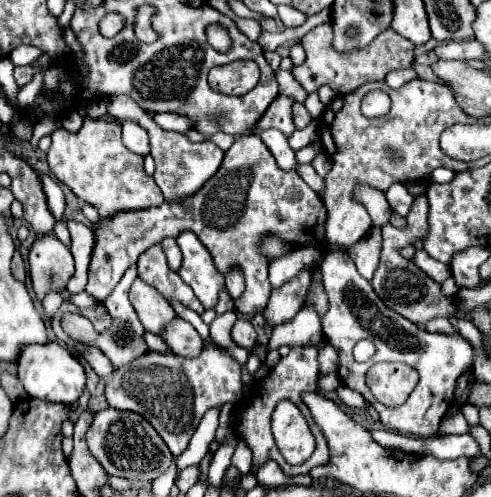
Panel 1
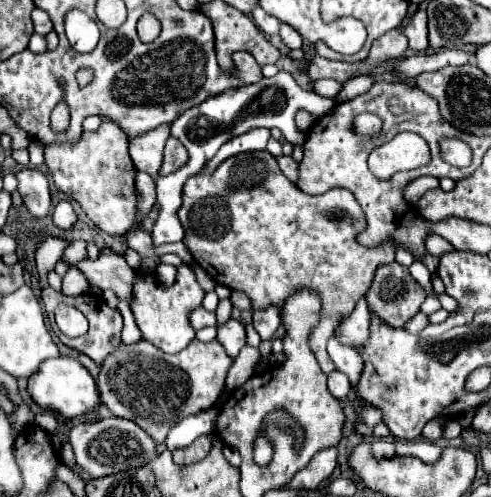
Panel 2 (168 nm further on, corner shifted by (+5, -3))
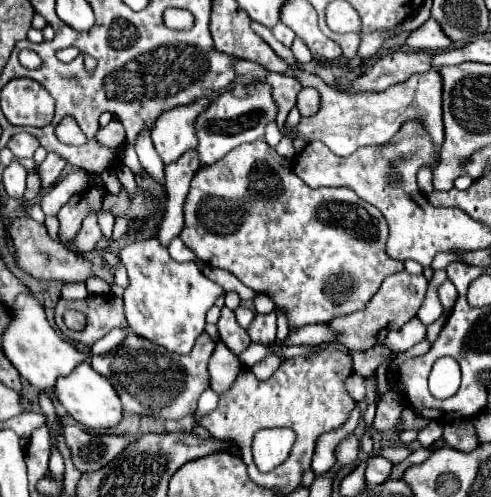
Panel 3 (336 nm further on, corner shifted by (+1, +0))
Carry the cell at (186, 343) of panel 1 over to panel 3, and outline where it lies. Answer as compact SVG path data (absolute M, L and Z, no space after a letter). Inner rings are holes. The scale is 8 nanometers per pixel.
M157 238L125 246L119 252L119 258L125 264L129 276L129 286L125 288L123 302L125 318L131 332L175 354L189 354L195 338L205 328L207 310L215 304L219 296L225 294L225 290L209 278L203 278L201 270L193 262L175 262Z

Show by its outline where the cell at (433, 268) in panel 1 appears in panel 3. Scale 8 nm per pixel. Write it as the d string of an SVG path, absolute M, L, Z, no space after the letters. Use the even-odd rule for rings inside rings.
M445 280L441 286L439 286L439 300L441 300L441 304L443 304L443 314L447 316L449 312L451 312L451 308L455 306L455 300L457 300L457 290L455 290L455 286L453 286L453 282L451 280Z

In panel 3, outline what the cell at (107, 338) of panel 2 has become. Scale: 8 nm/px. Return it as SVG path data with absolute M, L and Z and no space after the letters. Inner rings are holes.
M103 294L103 296L89 296L87 300L79 302L61 302L55 314L57 326L69 340L81 342L85 346L93 346L99 338L103 338L113 328L125 328L127 320L123 314L123 300L115 294ZM65 310L79 310L85 314L87 324L81 332L69 330L63 324L63 312Z

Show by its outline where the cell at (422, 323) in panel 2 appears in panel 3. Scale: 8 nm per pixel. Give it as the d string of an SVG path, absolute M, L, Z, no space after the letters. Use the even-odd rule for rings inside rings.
M411 318L403 328L389 332L385 346L389 346L393 352L405 352L411 346L419 344L425 338L425 332L427 328L417 318Z

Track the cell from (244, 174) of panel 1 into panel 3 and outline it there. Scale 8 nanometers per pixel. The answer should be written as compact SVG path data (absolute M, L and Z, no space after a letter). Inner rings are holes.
M265 142L243 144L219 162L199 168L191 180L183 216L183 242L197 258L209 266L229 270L255 292L267 292L275 306L287 312L291 328L327 324L337 316L361 310L387 276L405 270L403 262L389 258L385 252L389 226L375 206L363 202L349 188L309 188L295 178L289 160ZM267 236L279 242L267 246Z

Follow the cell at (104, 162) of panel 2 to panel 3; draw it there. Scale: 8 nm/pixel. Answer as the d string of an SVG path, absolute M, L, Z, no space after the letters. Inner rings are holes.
M113 118L105 128L99 130L97 140L99 140L103 146L111 148L113 152L121 152L121 150L123 150L123 144L125 144L123 124L121 124L117 118Z

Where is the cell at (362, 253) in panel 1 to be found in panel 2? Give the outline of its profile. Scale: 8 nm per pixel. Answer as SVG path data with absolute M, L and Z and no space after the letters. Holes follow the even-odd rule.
M365 297L359 299L359 305L353 309L349 319L337 329L335 337L343 345L359 345L369 337L369 309Z

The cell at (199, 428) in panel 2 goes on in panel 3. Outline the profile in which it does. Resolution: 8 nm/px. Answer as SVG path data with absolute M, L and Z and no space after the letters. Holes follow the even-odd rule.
M207 388L199 398L199 408L195 412L195 418L199 418L201 414L209 414L213 410L213 406L217 406L217 394L211 388Z

